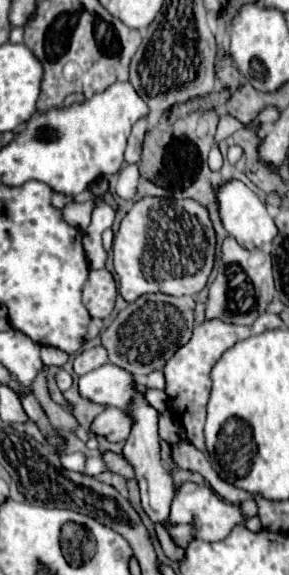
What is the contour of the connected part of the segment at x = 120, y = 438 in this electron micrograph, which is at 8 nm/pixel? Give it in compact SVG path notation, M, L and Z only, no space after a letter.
M107 408L91 422L91 432L109 442L125 442L131 430L131 418L119 408Z

